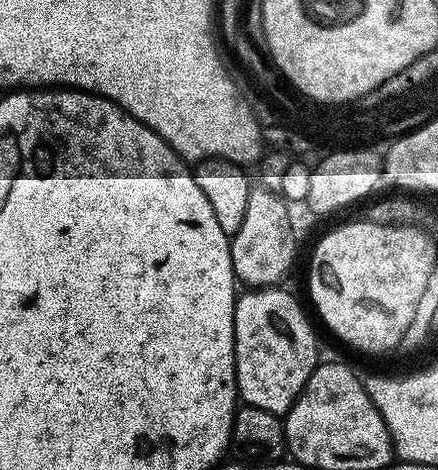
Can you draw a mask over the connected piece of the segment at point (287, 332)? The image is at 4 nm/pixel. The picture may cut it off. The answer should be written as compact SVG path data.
M283 287L272 288L248 288L246 291L240 292L235 298L235 314L233 315L233 335L235 336L235 388L238 396L242 398L246 404L253 407L261 407L261 411L269 411L285 415L293 407L293 403L301 395L301 391L305 387L305 383L309 383L309 375L313 375L315 366L320 364L319 357L319 341L315 338L315 329L311 326L311 321L307 318L305 310L299 306L299 301L291 293L286 293Z

